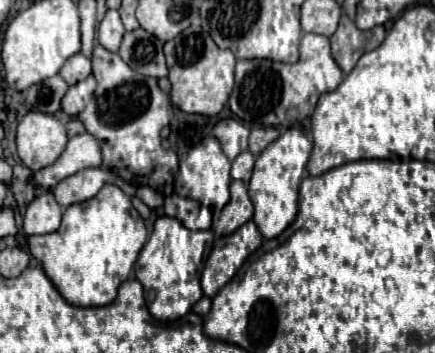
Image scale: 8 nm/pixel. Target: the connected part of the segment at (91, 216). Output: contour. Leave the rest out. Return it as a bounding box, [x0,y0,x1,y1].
[27,185,147,305]

